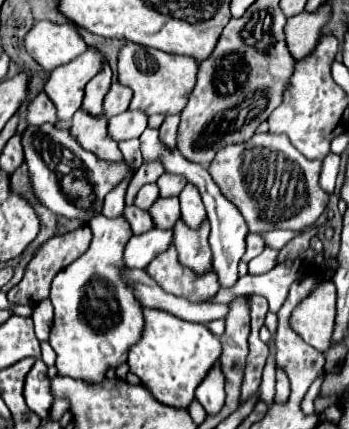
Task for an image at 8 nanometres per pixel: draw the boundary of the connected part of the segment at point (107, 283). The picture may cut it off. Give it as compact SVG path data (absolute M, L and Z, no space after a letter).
M95 216L89 222L89 228L93 230L93 240L89 250L73 264L63 268L51 282L51 302L55 308L55 322L49 334L49 342L57 354L55 366L61 376L99 382L109 368L117 368L127 360L129 346L141 338L143 316L141 316L141 304L135 302L135 296L131 294L131 290L127 290L127 286L123 286L123 280L119 278L119 270L123 268L123 260L121 260L123 246L133 236L131 228L127 226L127 220L123 216L121 218Z

